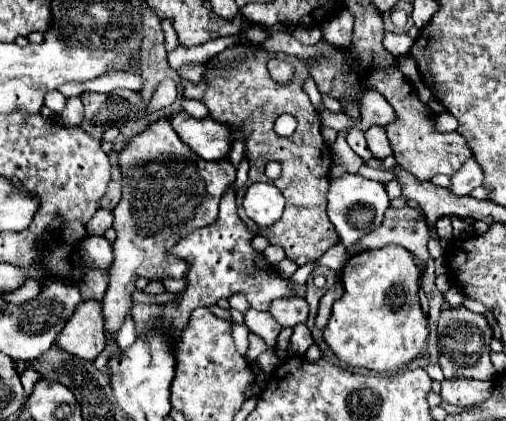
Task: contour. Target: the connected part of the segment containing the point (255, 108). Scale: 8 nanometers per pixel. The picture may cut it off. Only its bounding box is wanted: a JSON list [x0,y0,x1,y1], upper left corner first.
[183,43,339,265]

